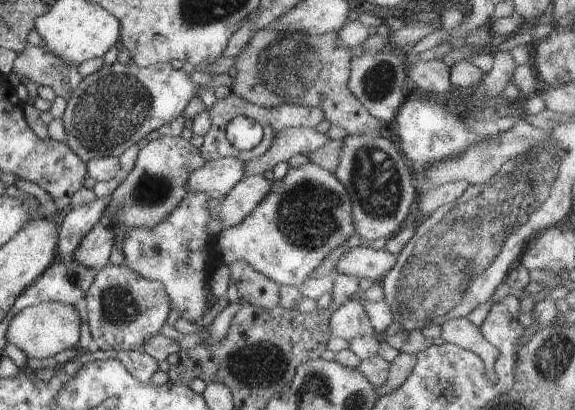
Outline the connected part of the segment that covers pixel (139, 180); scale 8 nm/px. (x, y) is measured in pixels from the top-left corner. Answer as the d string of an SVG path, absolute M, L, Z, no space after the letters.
M159 136L140 149L133 169L125 180L112 193L108 208L100 220L81 238L72 259L91 269L105 267L109 264L111 247L115 237L121 237L132 227L153 227L163 221L169 213L181 203L188 191L185 187L190 173L199 169L206 161L199 148L193 147L182 136Z

